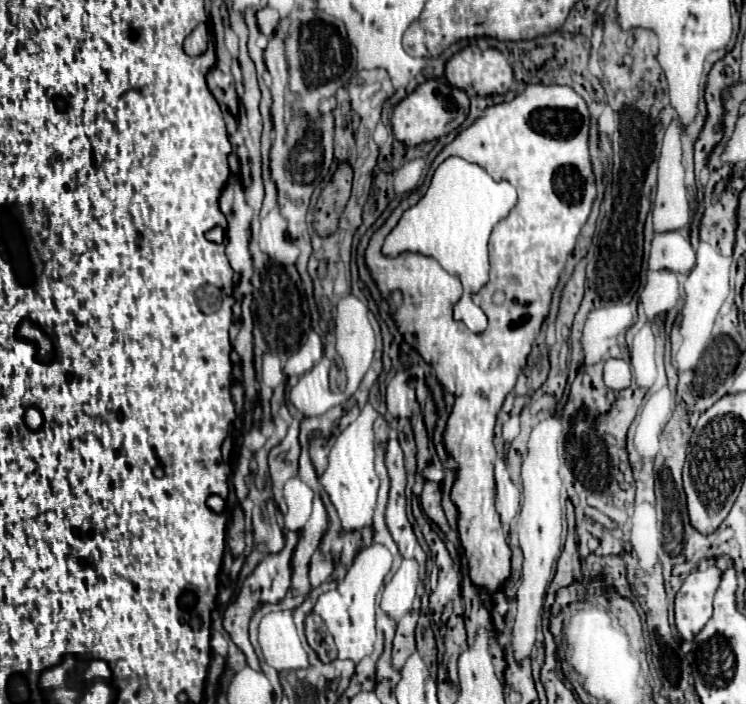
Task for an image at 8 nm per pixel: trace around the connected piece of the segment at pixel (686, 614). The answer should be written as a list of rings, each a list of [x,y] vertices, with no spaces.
[[[708,567],[686,577],[676,593],[676,629],[684,639],[694,639],[712,617],[712,597],[722,579],[722,569]]]

